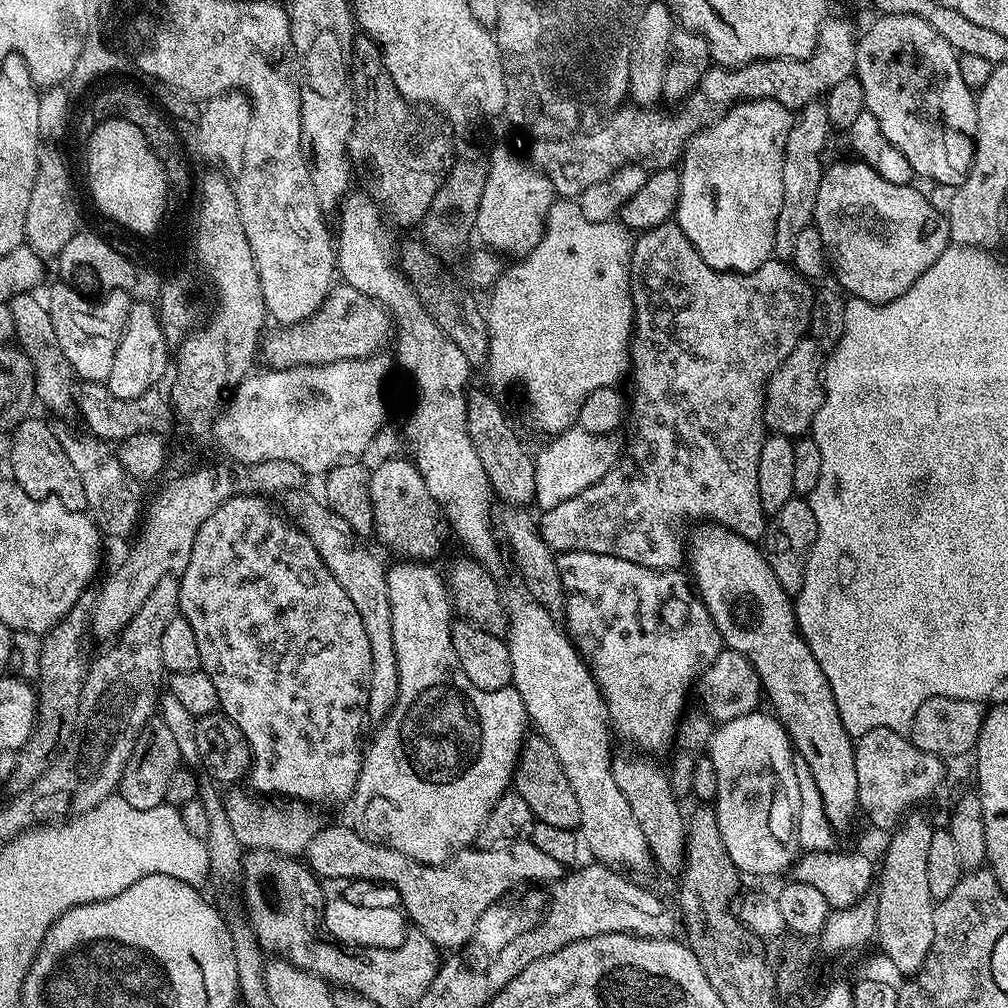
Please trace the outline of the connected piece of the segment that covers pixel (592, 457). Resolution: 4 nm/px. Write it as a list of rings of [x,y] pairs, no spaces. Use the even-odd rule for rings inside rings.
[[[573,426],[565,432],[555,433],[552,440],[539,453],[535,453],[536,499],[537,509],[553,508],[566,502],[566,498],[574,498],[574,494],[582,494],[586,486],[594,486],[611,468],[620,461],[622,444],[616,441],[615,435],[590,434],[590,430]]]

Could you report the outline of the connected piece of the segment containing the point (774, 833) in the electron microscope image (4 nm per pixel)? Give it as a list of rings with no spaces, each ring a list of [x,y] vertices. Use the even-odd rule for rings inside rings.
[[[757,710],[720,724],[712,733],[710,745],[710,758],[718,774],[718,794],[714,801],[718,830],[722,830],[722,842],[726,842],[726,854],[730,854],[730,862],[734,862],[741,874],[748,875],[749,872],[752,876],[787,873],[796,863],[802,848],[804,803],[800,797],[800,779],[796,773],[797,757],[783,724],[775,715],[765,712]]]

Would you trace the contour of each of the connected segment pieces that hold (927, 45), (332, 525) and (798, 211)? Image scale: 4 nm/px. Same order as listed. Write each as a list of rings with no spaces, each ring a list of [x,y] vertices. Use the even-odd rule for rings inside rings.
[[[883,14],[859,37],[856,45],[856,70],[854,75],[860,80],[865,94],[866,111],[878,118],[882,134],[906,154],[913,173],[917,177],[925,176],[936,184],[958,186],[966,182],[972,159],[976,153],[976,96],[973,89],[962,82],[962,73],[958,71],[960,61],[956,49],[926,22],[910,14]]]
[[[300,490],[287,493],[283,497],[284,504],[288,507],[289,514],[300,523],[299,531],[306,538],[310,538],[314,550],[318,550],[322,562],[328,567],[330,574],[334,574],[338,586],[342,586],[342,590],[346,590],[346,598],[350,598],[350,602],[354,602],[358,615],[362,617],[362,626],[366,629],[366,638],[370,638],[370,662],[372,663],[368,720],[372,722],[374,720],[377,720],[377,722],[383,721],[388,713],[392,711],[394,702],[398,698],[398,658],[394,654],[394,626],[390,622],[390,590],[388,589],[386,564],[383,564],[364,545],[367,543],[356,535],[354,529],[346,522],[346,518],[338,518],[338,514],[334,514],[334,510],[329,508],[327,503],[321,502],[319,499],[317,499],[318,501],[307,500],[302,493],[303,491]]]
[[[813,102],[799,109],[798,115],[792,121],[792,129],[786,138],[786,150],[784,151],[784,165],[782,166],[782,210],[778,212],[778,222],[774,232],[775,255],[784,262],[791,261],[794,254],[794,238],[798,238],[801,230],[806,230],[813,223],[814,202],[818,202],[818,186],[822,186],[824,177],[825,161],[820,161],[820,155],[828,144],[828,135],[833,134],[834,127],[828,120],[825,105]]]

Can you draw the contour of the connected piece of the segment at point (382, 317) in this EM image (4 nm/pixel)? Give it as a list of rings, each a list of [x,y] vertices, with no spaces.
[[[343,282],[337,283],[328,297],[324,299],[323,308],[319,308],[307,322],[281,327],[272,337],[262,344],[262,356],[269,360],[273,369],[303,368],[314,364],[333,364],[339,360],[363,360],[366,356],[377,355],[380,348],[393,335],[394,320],[374,298],[362,294],[362,290],[354,290],[354,286]]]

